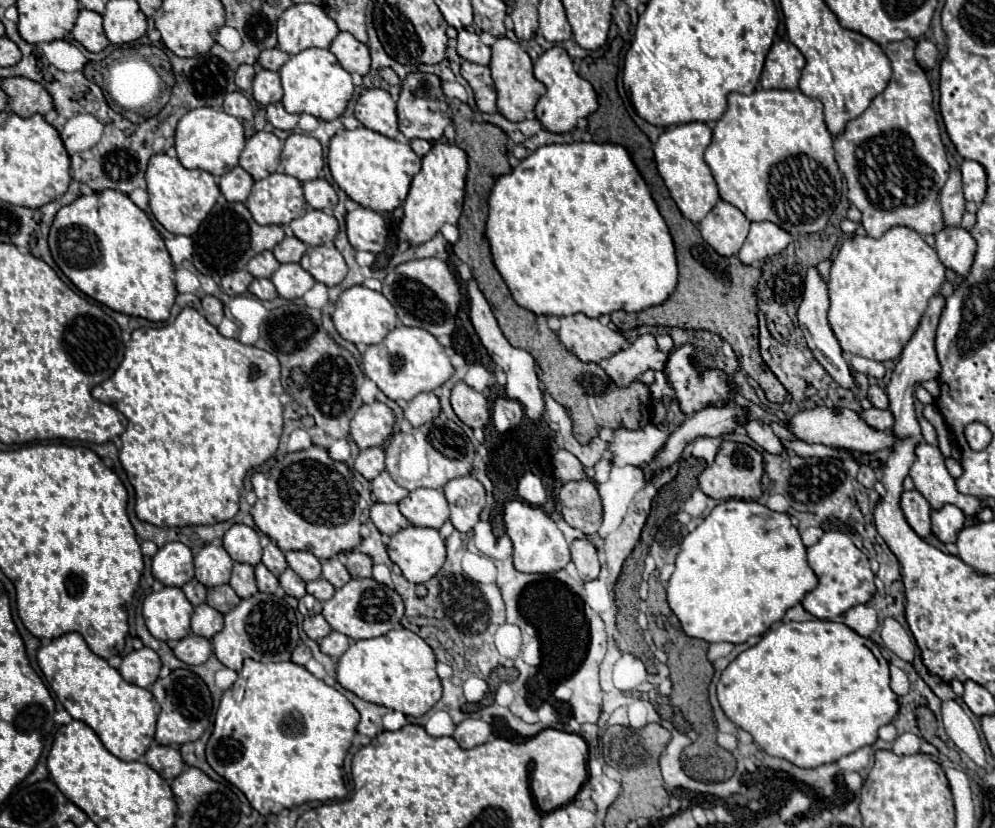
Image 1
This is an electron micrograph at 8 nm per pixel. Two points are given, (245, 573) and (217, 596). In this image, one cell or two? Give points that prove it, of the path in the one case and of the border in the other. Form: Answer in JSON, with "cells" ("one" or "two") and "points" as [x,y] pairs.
{"cells":"two","points":[[229,584],[230,587],[232,587],[232,589],[234,589],[234,591],[238,594],[238,597],[240,597],[241,600]]}

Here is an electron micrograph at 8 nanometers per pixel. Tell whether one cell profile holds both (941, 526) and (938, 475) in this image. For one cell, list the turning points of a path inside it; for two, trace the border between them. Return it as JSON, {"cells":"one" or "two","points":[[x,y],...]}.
{"cells":"two","points":[[931,510],[940,510],[944,505],[947,504],[958,506],[958,509],[961,509],[962,513],[964,513],[967,524]]}

